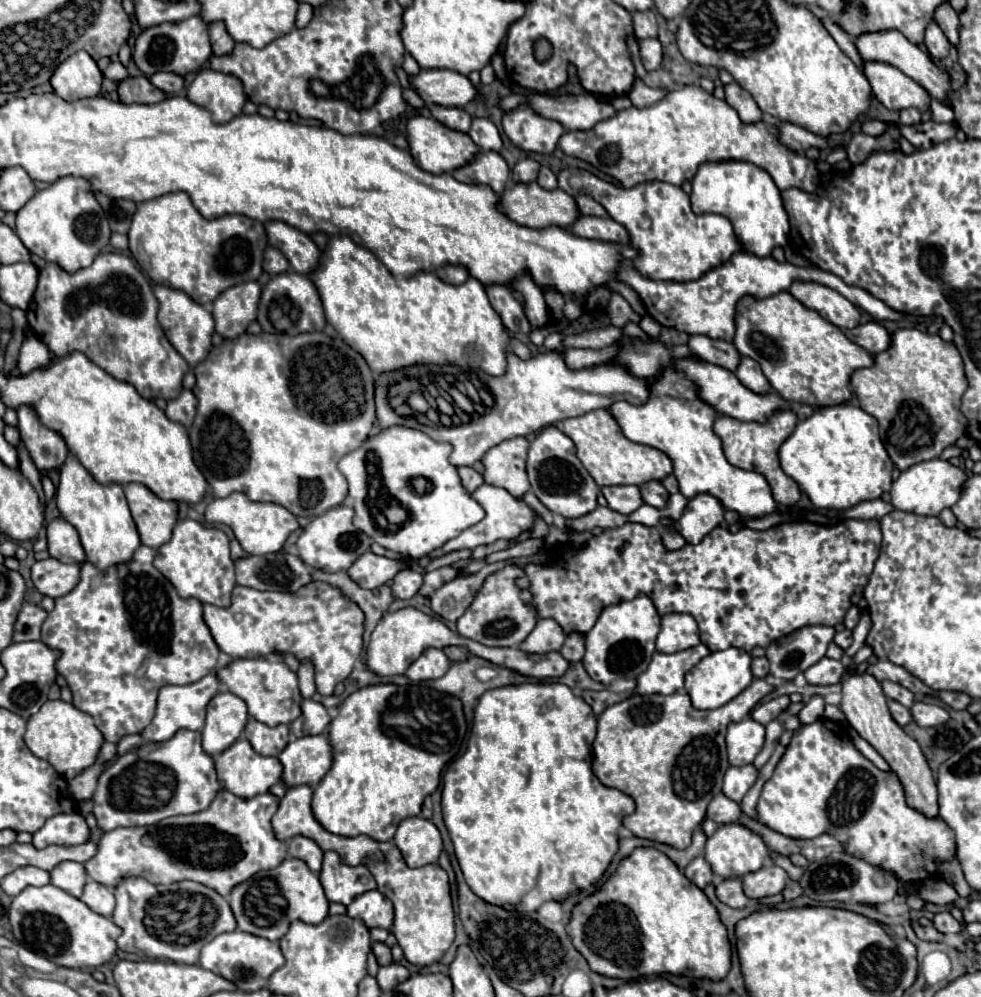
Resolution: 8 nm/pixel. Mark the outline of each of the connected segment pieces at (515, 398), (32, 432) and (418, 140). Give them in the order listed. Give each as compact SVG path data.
M557 351L541 353L537 357L531 357L529 361L521 361L517 355L509 353L507 355L507 373L503 377L493 377L483 371L477 371L479 381L485 385L485 389L493 395L493 407L485 413L481 413L477 419L469 421L467 425L457 425L457 427L427 427L417 423L413 417L403 417L397 415L389 401L387 401L387 391L393 381L375 381L375 403L377 403L377 419L379 425L391 427L391 425L405 425L413 429L421 429L435 441L447 441L453 445L453 453L449 461L455 467L461 465L473 465L485 457L485 453L493 447L499 445L505 439L519 437L519 435L529 435L535 433L547 425L555 425L563 419L569 417L579 417L585 415L593 409L605 409L613 401L629 401L633 405L639 405L647 399L649 389L643 379L637 379L625 371L625 367L619 365L595 365L587 367L581 371L571 371L567 369L563 355Z
M21 405L17 409L19 415L19 433L25 441L25 447L35 461L37 469L49 471L59 469L69 453L63 437L59 433L53 433L53 429L45 429L41 421L37 421L37 413L33 413L33 405Z
M423 115L411 117L407 121L407 139L409 139L409 153L413 155L417 165L429 173L451 173L451 171L467 165L469 161L473 161L473 157L479 153L477 145L473 145L473 141L467 133L453 131L453 129L441 125L439 121L431 119L431 117L423 117Z

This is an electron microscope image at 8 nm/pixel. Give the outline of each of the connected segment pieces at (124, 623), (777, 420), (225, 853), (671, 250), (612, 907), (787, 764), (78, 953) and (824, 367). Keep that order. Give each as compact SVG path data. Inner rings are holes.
M141 545L137 549L137 553L133 553L133 561L127 561L127 563L121 563L121 565L111 565L109 569L105 569L105 573L101 573L101 569L97 569L95 565L89 565L89 561L85 561L81 565L81 577L79 577L79 583L75 585L73 591L69 591L67 595L63 597L57 597L55 599L55 609L49 613L49 617L45 619L43 623L43 631L41 631L41 641L49 647L55 647L61 651L61 657L57 661L57 671L67 679L67 685L73 693L73 705L91 715L97 729L103 733L105 741L109 743L119 743L121 737L129 735L129 733L141 733L145 729L145 725L149 725L149 721L153 719L153 713L155 713L155 699L157 699L157 691L167 685L167 683L173 683L173 685L185 685L185 683L195 683L199 681L201 677L205 677L207 673L211 673L215 667L217 667L217 657L219 657L219 647L217 643L213 641L211 633L209 633L209 627L205 625L203 621L203 607L197 599L189 597L189 599L183 599L179 597L179 593L173 589L173 585L153 567L153 557L155 557L155 549L147 547L147 545ZM149 655L149 663L143 665L143 659Z
M779 409L779 411L771 413L771 417L767 421L763 421L763 423L757 423L757 421L739 421L739 419L725 417L725 415L721 415L715 421L715 433L723 441L723 451L725 451L727 461L731 465L739 467L739 469L747 469L747 471L761 473L767 479L767 483L769 483L769 487L773 491L773 499L779 505L789 505L789 507L799 501L801 489L793 481L793 477L789 477L781 469L777 451L779 451L781 443L793 433L795 427L797 427L797 415L793 411L789 411L789 409Z
M221 789L207 811L169 817L151 827L121 827L105 833L99 841L97 855L85 863L85 871L93 881L107 887L115 887L121 879L131 875L145 877L155 885L169 885L169 883L189 879L189 881L203 883L215 889L219 895L227 897L237 883L247 881L249 877L253 877L253 873L261 869L275 869L285 859L287 843L277 839L271 825L271 817L277 811L279 801L281 799L275 797L273 793L255 795L253 799L243 799L229 793L227 789Z
M563 169L557 179L559 187L569 195L575 197L583 193L597 199L607 209L611 219L629 231L631 245L641 251L639 259L635 259L633 265L649 279L695 281L709 269L715 269L717 265L729 261L733 253L743 251L743 245L733 231L731 221L723 215L695 215L691 211L689 195L677 185L655 181L625 189L603 181L583 169Z
M651 847L635 849L631 857L621 861L615 875L609 877L599 891L575 905L567 933L587 959L591 971L613 979L631 981L639 979L639 975L673 973L683 977L721 981L731 969L731 945L719 911L667 855Z
M819 719L807 727L797 729L771 779L763 785L757 813L763 825L793 839L813 839L821 833L831 833L837 841L843 843L849 855L861 857L871 865L891 871L901 881L917 883L933 877L937 859L955 859L955 835L947 823L943 819L927 819L919 811L907 807L903 787L895 773L879 771L855 749L847 733L843 733L843 729L829 719Z
M51 883L43 887L25 887L13 897L9 921L17 943L69 969L95 969L107 963L115 955L115 941L121 935L121 929L111 919L91 911L83 901Z
M777 293L767 299L745 297L739 303L737 335L733 339L733 345L737 347L737 351L743 357L751 357L761 365L771 387L785 401L795 401L795 403L803 403L803 405L811 405L811 407L833 407L833 405L849 403L853 399L853 393L849 389L849 379L851 379L853 371L861 369L861 367L871 367L875 363L873 355L869 355L857 343L849 341L841 329L837 329L833 323L825 321L817 311L805 309L789 293Z

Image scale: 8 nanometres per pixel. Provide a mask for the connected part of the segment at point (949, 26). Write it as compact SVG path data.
M949 3L941 5L935 11L935 23L941 27L941 31L945 33L949 43L953 47L957 47L959 45L959 15L953 11L953 7Z

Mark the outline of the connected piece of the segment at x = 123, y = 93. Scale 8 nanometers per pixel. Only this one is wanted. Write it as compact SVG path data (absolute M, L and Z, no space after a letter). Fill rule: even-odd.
M127 77L123 81L119 81L117 87L119 93L119 101L125 105L131 103L159 103L165 99L165 93L159 91L157 87L153 87L149 83L147 77Z

